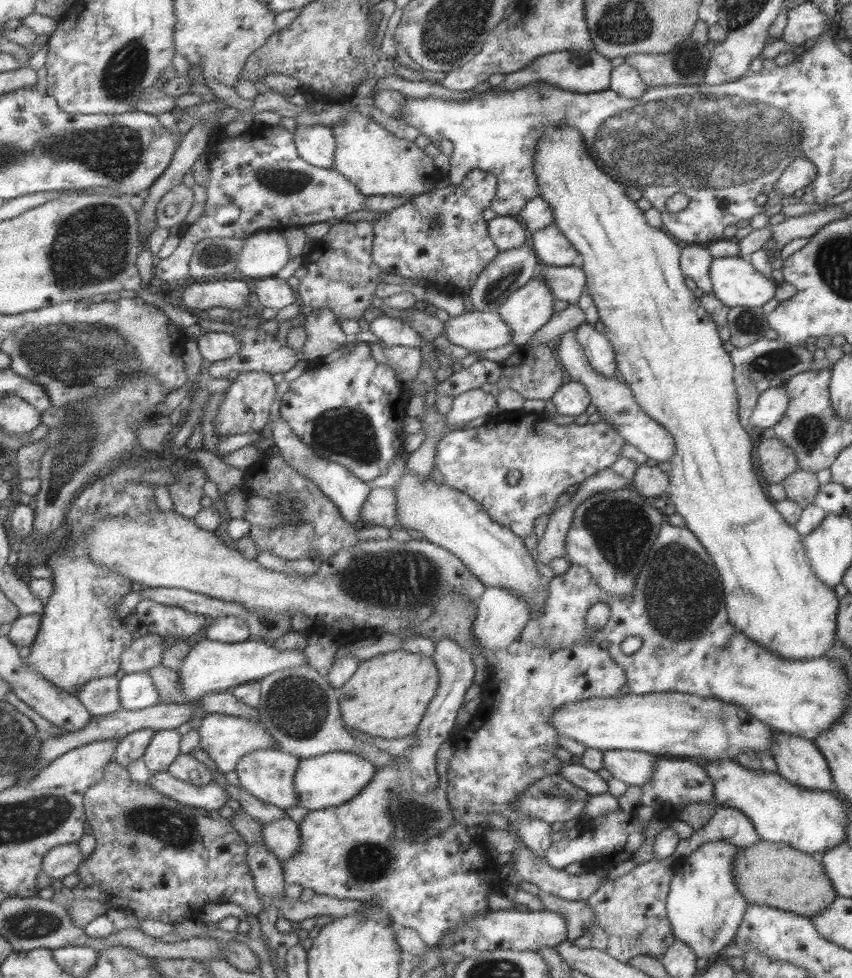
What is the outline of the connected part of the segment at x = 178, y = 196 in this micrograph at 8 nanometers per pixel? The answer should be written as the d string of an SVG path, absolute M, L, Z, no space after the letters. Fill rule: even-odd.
M179 184L173 190L167 192L167 195L161 199L157 209L157 224L161 228L171 228L171 226L185 226L185 218L189 216L189 210L195 202L195 192L187 184ZM169 204L175 204L177 211L172 217L165 214L165 208Z

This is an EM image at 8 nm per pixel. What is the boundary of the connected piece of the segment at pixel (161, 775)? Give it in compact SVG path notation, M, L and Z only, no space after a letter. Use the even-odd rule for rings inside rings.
M168 770L152 773L148 785L173 800L198 808L219 810L227 804L228 798L231 799L228 792L216 782L197 786L173 776Z

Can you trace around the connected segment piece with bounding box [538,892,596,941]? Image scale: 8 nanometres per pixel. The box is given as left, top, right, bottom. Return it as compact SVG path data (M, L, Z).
M546 892L539 893L538 898L545 909L560 914L565 919L568 940L583 936L596 924L594 910L586 900L563 900Z

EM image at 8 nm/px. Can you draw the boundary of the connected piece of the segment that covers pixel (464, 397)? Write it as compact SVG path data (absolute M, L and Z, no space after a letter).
M472 388L452 397L452 405L446 414L445 424L465 424L477 416L487 415L493 407L497 407L495 393Z

